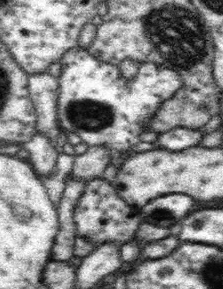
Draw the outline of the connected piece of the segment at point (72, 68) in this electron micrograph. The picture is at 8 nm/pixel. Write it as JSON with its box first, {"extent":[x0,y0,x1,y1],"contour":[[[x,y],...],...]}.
{"extent":[57,44,184,165],"contour":[[[79,44],[65,53],[60,61],[64,71],[59,79],[57,119],[62,131],[74,132],[81,141],[90,145],[108,143],[112,149],[112,163],[124,165],[128,159],[122,157],[132,145],[140,143],[138,135],[144,133],[144,123],[152,113],[159,113],[162,103],[172,99],[183,90],[184,75],[160,64],[140,64],[134,80],[126,80],[120,74],[118,65],[93,55],[89,49]]]}

